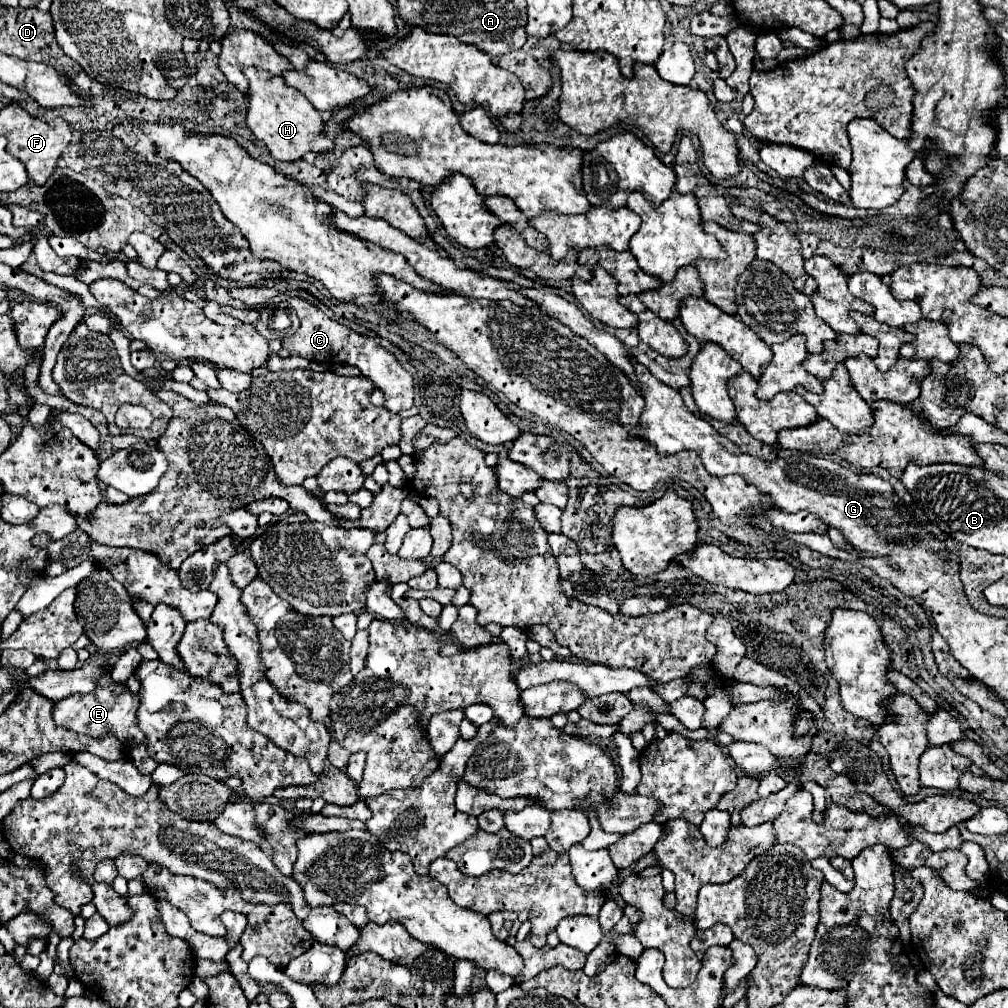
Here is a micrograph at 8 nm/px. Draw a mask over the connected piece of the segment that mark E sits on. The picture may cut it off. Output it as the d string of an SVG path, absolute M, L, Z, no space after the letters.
M104 675L102 679L96 681L92 693L70 695L54 703L54 723L74 733L90 735L94 739L112 733L114 737L118 737L120 743L124 744L127 750L126 759L130 759L142 775L150 775L158 767L158 761L148 757L145 735L141 729L138 729L138 717L136 717L138 705L140 705L140 697L136 693L132 693L124 683L112 681L110 675Z

